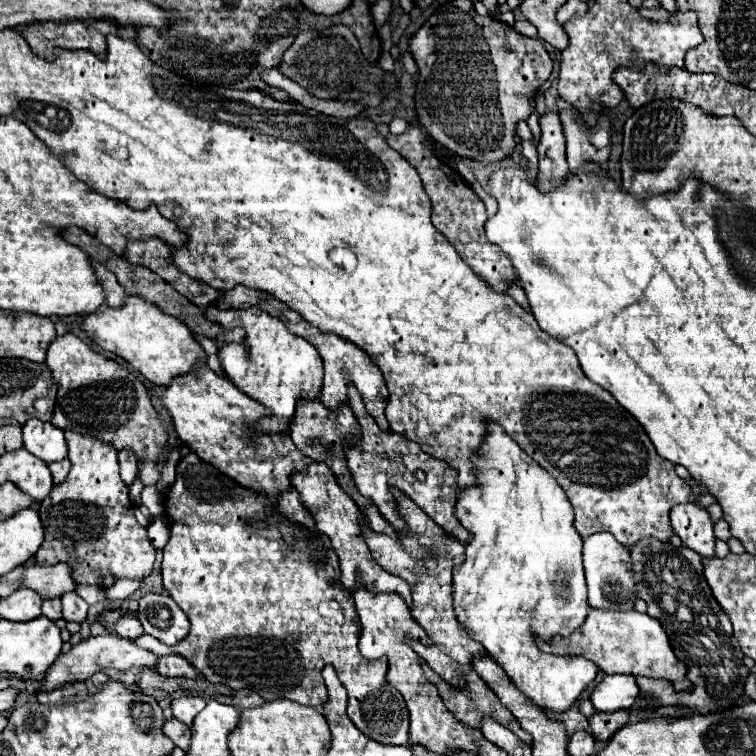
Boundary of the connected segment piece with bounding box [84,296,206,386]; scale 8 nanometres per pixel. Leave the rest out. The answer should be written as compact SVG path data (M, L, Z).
M128 296L126 306L120 310L102 306L96 314L84 316L84 330L100 348L122 356L156 386L170 386L176 376L190 374L198 366L206 364L206 352L182 322L162 314L160 308L154 308L136 296Z

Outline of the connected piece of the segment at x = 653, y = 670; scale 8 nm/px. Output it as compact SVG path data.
M590 610L586 622L580 630L572 632L572 646L570 638L556 636L552 644L538 642L544 652L558 654L558 656L582 656L592 660L602 672L606 674L632 674L632 676L648 676L648 678L664 678L668 680L678 692L690 690L690 680L686 678L686 666L680 662L670 646L670 640L662 628L662 624L636 610L628 612L614 612L614 610Z

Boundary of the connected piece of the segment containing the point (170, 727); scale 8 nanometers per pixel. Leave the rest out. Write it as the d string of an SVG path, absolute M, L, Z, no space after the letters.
M172 718L172 720L166 720L164 724L164 734L178 746L182 748L184 752L188 752L190 748L190 728L184 726L180 720Z

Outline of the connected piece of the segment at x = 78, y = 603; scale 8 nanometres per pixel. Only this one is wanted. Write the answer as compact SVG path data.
M68 592L62 596L62 610L64 610L64 620L66 622L84 622L88 614L88 604L76 594Z

